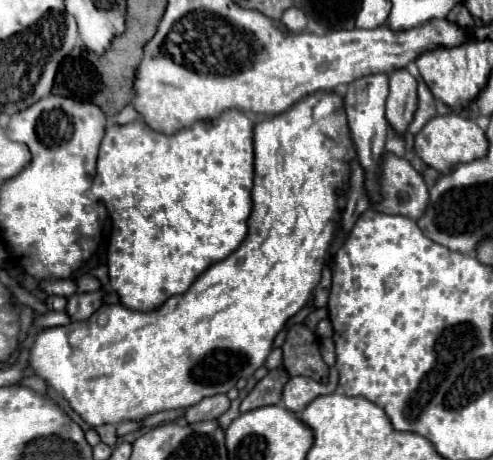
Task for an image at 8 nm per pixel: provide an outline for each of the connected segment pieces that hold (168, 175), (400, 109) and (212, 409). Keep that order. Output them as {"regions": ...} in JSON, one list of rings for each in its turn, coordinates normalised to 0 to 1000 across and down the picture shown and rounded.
{"regions":[[[[483,237],[454,241],[434,263],[402,263],[389,280],[369,280],[353,293],[316,289],[288,263],[247,276],[223,267],[215,276],[187,420],[211,437],[227,476],[219,580],[227,628],[243,641],[247,663],[292,680],[320,672],[341,646],[373,641],[406,593],[495,524],[511,459],[511,280],[515,263]]],[[[803,150],[791,159],[791,207],[783,215],[783,259],[807,293],[819,293],[828,267],[848,237],[848,180],[828,150]]],[[[458,859],[418,863],[414,872],[406,872],[381,889],[373,911],[377,911],[377,920],[406,920],[406,915],[422,915],[422,911],[442,911],[462,885],[467,885],[467,867]]]]}

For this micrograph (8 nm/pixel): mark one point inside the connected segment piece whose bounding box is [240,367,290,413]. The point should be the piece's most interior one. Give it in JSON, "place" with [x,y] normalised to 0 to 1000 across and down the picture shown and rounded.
{"place":[544,850]}

